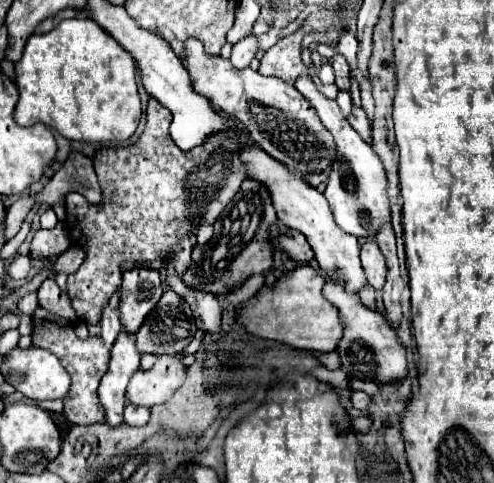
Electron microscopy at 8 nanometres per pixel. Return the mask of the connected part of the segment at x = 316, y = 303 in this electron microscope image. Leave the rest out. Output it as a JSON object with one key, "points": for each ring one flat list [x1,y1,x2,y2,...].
{"points":[[300,265,288,277,276,281,274,287,262,287,256,299,236,309,236,313,250,333,256,333,264,339,276,339,290,347,312,349,318,353,334,351,342,337,342,325,338,309,322,295,324,283,326,279,318,275,316,269,310,265]]}

